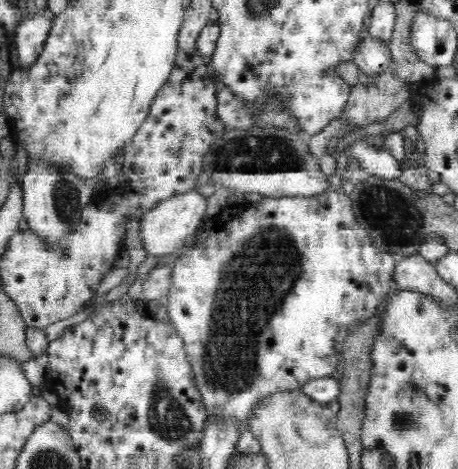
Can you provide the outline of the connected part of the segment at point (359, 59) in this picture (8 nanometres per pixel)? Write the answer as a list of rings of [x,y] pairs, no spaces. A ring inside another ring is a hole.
[[[369,35],[361,40],[354,53],[354,62],[367,74],[377,76],[390,72],[392,51],[389,44]]]

